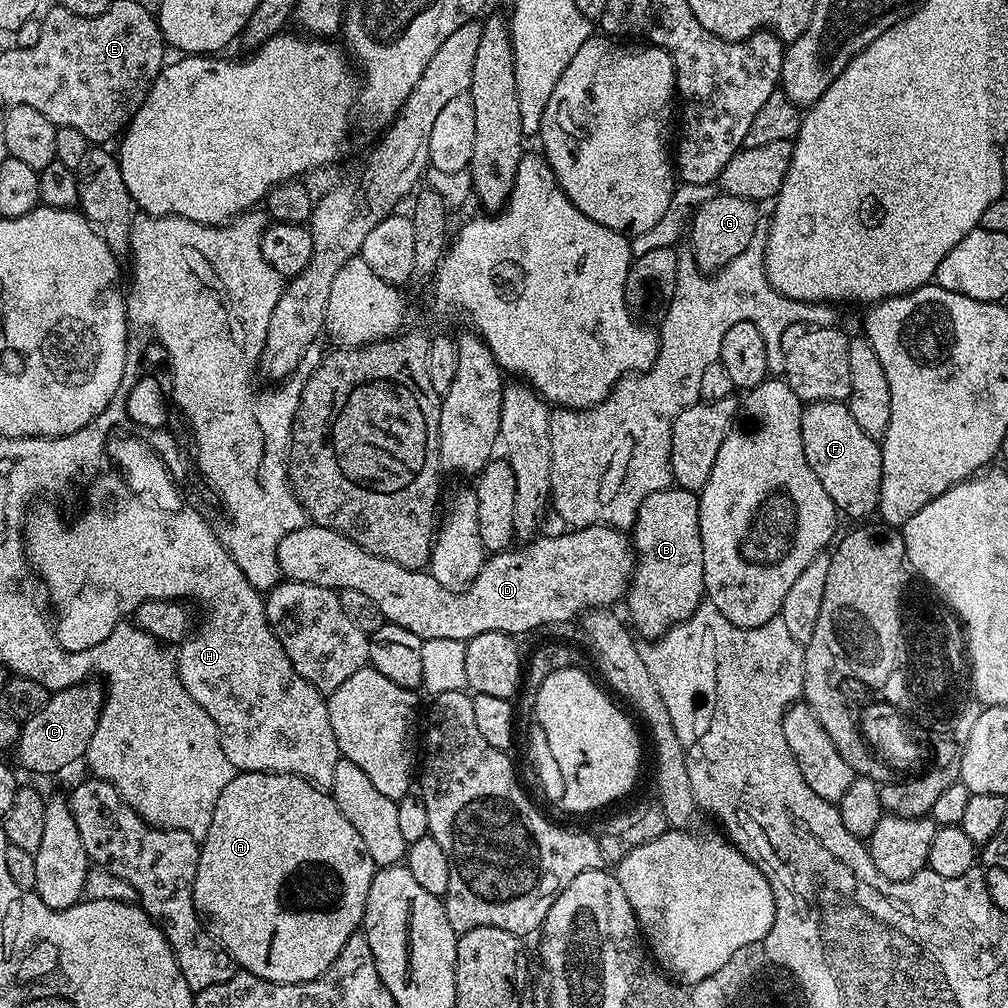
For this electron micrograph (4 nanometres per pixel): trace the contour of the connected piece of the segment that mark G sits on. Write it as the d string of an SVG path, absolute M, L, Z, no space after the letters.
M727 194L713 195L711 200L704 201L690 217L690 232L692 228L691 255L696 261L696 267L705 274L715 274L726 267L731 260L738 258L750 246L754 234L758 231L756 224L757 205L753 201L742 196L729 196Z

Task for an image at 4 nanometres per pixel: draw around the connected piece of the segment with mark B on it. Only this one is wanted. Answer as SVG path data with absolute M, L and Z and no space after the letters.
M669 486L660 492L650 494L636 511L636 523L630 529L630 540L634 545L635 564L626 593L626 605L628 604L628 612L632 615L630 624L637 633L640 631L642 635L648 636L644 638L659 638L683 620L689 620L706 596L697 493Z

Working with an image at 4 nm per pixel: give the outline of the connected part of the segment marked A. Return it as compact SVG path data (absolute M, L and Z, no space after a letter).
M236 772L230 782L226 782L226 790L218 794L218 806L214 806L214 818L210 818L210 830L206 830L206 838L199 841L200 857L198 870L192 887L192 906L195 915L210 929L216 941L232 955L233 965L243 971L254 974L266 982L293 984L318 978L338 958L342 946L363 925L366 898L370 894L370 882L378 871L370 858L370 850L366 850L366 842L362 842L362 834L354 830L350 818L342 814L335 800L323 787L311 784L294 774L285 772Z

